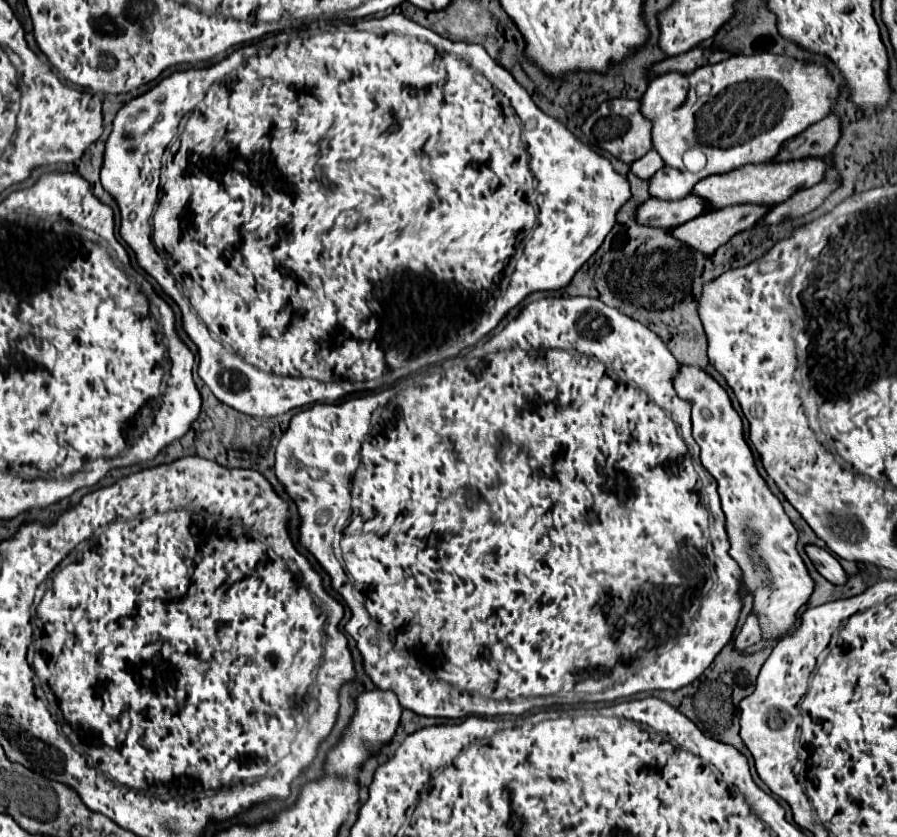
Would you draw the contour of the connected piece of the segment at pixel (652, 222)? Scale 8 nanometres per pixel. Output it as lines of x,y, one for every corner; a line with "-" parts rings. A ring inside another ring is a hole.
687,195
679,201
661,201
661,199
649,199
637,207
637,223
649,225
649,227
661,227
671,229
677,225
683,225
689,219
699,217
705,211
705,205
699,197

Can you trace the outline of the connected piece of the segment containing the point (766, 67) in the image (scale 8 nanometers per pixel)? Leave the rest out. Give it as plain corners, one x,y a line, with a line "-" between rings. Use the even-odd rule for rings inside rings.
761,53
761,55
735,55
729,57
721,63
715,65
703,65
695,69
689,75
681,73
667,73
661,77
653,77
647,91
641,95
639,111
647,121
651,121
651,137
653,137
653,149
663,157
663,175
665,177
665,191
671,193
691,193
693,185
687,191
689,181
685,179
683,173
683,153
699,147
707,155
707,165
701,173
695,175
695,181
707,177
707,175
717,175
717,173
727,173
733,171
741,165
747,163
765,163
771,161
773,155
779,151
781,143
795,137
797,133
805,131
809,125
821,121
823,117
829,115
829,107
837,95
837,87
825,67
813,65
813,63
799,63
789,57
775,57
771,53
-
699,81
705,81
711,85
711,93
707,97
697,97
695,87

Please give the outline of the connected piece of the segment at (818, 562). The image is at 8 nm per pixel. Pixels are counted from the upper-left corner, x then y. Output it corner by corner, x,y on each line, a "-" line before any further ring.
807,545
805,551
807,551
809,559
813,561
815,569
817,569
827,581
831,581
831,583
835,583
835,585
841,585
841,583
847,581
845,571
841,569
839,561
833,559
831,553
827,553
825,549
821,549
821,547
817,547
817,545

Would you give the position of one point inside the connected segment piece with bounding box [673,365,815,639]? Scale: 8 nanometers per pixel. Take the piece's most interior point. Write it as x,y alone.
763,539

